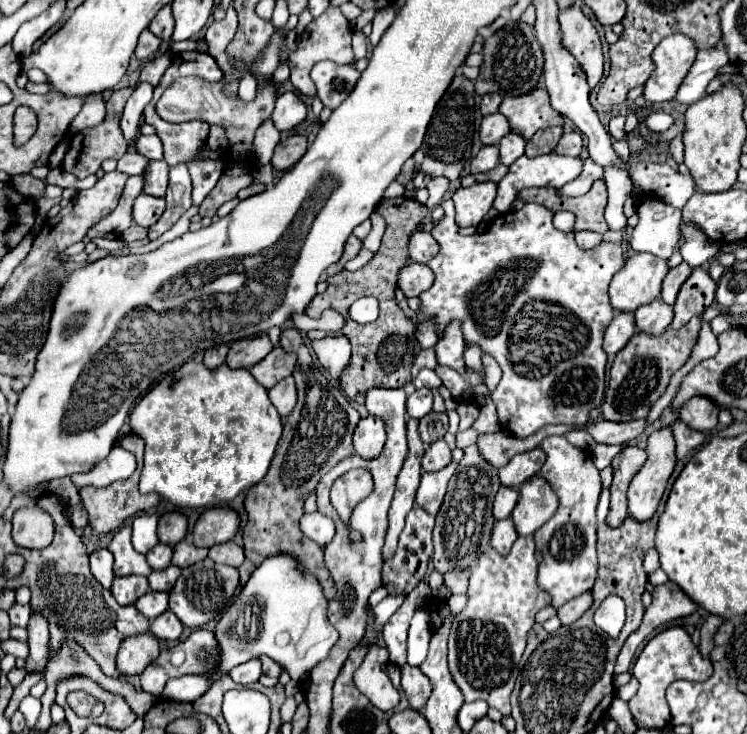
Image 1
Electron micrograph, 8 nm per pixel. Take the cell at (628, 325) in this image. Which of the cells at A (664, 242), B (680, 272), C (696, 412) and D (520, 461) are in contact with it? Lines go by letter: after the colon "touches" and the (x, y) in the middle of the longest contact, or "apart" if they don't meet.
A: apart
B: apart
C: apart
D: apart

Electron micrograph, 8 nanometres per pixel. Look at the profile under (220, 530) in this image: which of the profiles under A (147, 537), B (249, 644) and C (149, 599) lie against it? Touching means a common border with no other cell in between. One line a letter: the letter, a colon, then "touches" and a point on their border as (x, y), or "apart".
A: apart
B: apart
C: apart

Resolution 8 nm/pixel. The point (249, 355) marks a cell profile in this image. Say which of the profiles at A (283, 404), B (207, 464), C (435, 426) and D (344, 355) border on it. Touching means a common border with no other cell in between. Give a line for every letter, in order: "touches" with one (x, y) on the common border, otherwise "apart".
A: apart
B: touches (235, 368)
C: apart
D: apart

